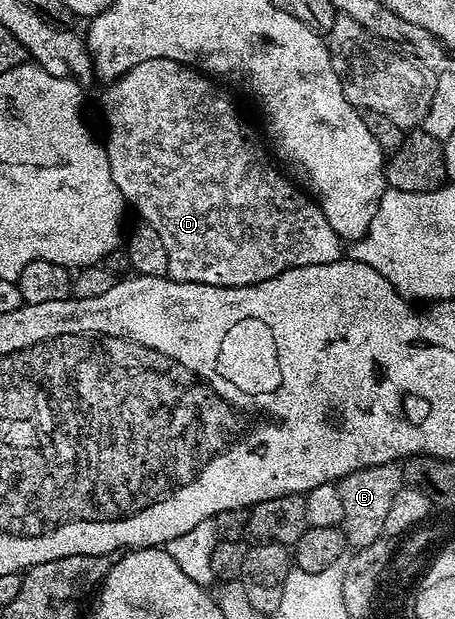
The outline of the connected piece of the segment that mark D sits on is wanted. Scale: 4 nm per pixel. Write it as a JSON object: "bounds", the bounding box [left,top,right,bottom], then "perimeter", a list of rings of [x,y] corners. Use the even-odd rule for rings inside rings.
{"bounds":[104,60,341,288],"perimeter":[[[147,60],[138,62],[138,66],[134,66],[129,72],[122,74],[105,87],[108,89],[104,92],[104,124],[108,127],[106,147],[110,158],[110,174],[114,174],[114,186],[118,186],[125,201],[131,207],[132,204],[136,207],[136,212],[140,215],[139,219],[145,224],[154,226],[158,230],[158,234],[162,234],[162,242],[166,245],[166,254],[168,255],[168,276],[187,284],[237,288],[238,286],[266,282],[291,268],[322,266],[341,259],[341,238],[338,234],[334,234],[334,226],[330,226],[330,222],[326,222],[326,214],[322,214],[319,203],[307,191],[299,192],[279,172],[281,169],[270,159],[269,149],[266,147],[261,133],[259,136],[240,117],[235,102],[219,86],[221,87],[215,79],[209,78],[205,73],[189,65],[179,64],[173,60]]]}

